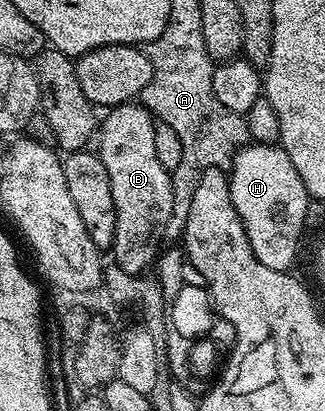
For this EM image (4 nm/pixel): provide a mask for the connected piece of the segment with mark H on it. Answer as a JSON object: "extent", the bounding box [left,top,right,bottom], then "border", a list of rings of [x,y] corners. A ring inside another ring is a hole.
{"extent":[229,143,309,272],"border":[[[247,143],[236,152],[229,166],[229,176],[233,207],[245,227],[245,235],[249,235],[253,255],[257,255],[265,267],[273,267],[273,271],[288,272],[292,268],[295,236],[304,238],[299,226],[309,200],[305,183],[301,183],[301,175],[297,175],[297,167],[293,167],[293,159],[289,159],[278,144]]]}

